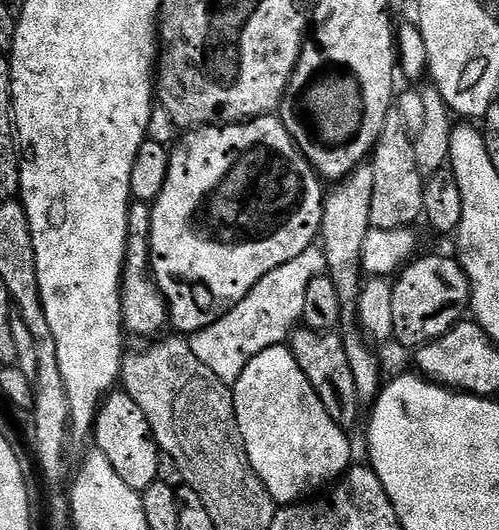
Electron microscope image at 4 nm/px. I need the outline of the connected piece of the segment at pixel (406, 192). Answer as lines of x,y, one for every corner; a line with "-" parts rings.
395,106
391,108
388,118
384,122
384,130
376,142
374,151
369,157
368,166
372,170
372,214
370,227
380,230
396,230
417,225
417,220
422,216
424,206
424,177
416,166
416,150
414,137
410,135
408,126
404,126
404,118

